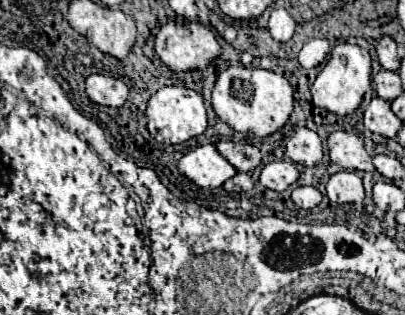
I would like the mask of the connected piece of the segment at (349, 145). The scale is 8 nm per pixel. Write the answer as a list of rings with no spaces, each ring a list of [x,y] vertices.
[[[332,132],[328,136],[328,150],[330,150],[330,160],[346,170],[362,170],[370,172],[374,170],[372,156],[364,148],[364,140],[356,134],[350,132]]]

